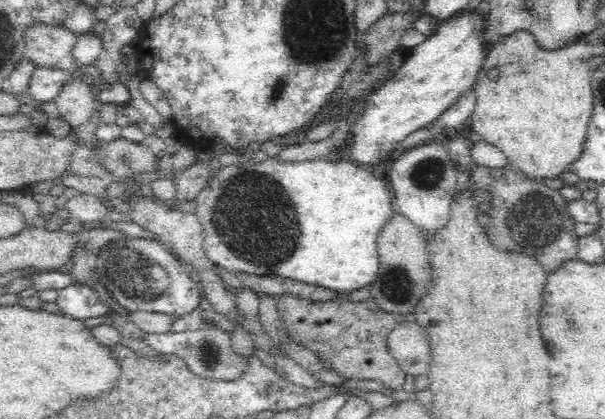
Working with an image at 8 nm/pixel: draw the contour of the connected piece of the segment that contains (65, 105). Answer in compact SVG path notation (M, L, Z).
M80 78L67 80L61 92L54 98L61 118L67 121L71 128L79 127L90 120L93 112L97 110L97 97Z

